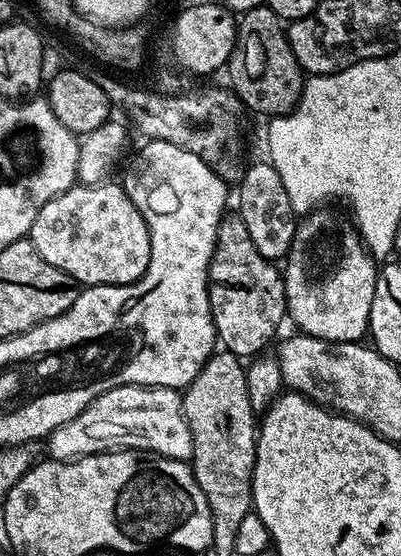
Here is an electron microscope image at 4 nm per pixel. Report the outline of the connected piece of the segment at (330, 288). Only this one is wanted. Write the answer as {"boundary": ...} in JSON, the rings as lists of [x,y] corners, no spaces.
{"boundary":[[[324,210],[307,213],[297,223],[292,249],[282,264],[287,319],[293,320],[306,336],[330,340],[333,344],[360,342],[368,332],[378,264],[347,219],[320,211]]]}

